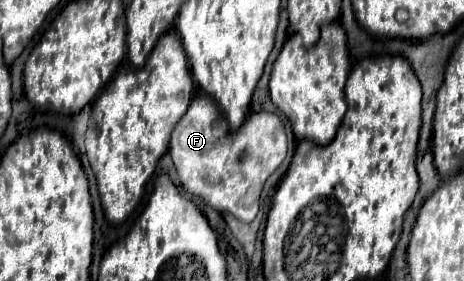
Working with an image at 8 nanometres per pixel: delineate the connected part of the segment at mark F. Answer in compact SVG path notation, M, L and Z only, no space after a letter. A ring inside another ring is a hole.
M198 95L172 133L170 157L188 193L200 197L212 209L232 213L248 223L258 213L266 179L286 157L286 131L276 115L260 111L252 113L236 133L228 133L228 123L216 103Z

